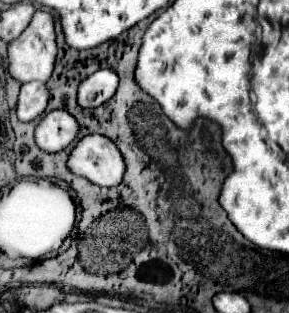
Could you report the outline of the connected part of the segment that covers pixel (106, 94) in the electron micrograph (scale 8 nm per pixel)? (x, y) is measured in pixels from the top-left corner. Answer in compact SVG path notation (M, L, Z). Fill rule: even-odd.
M113 68L97 70L95 74L91 74L89 78L85 78L79 84L79 94L77 94L79 106L83 108L101 106L103 102L107 102L113 96L119 82L121 82L121 76Z

